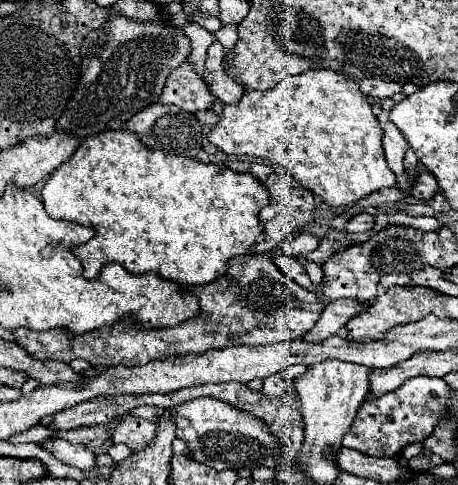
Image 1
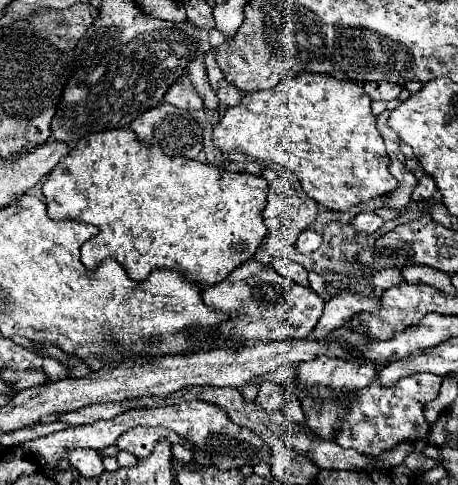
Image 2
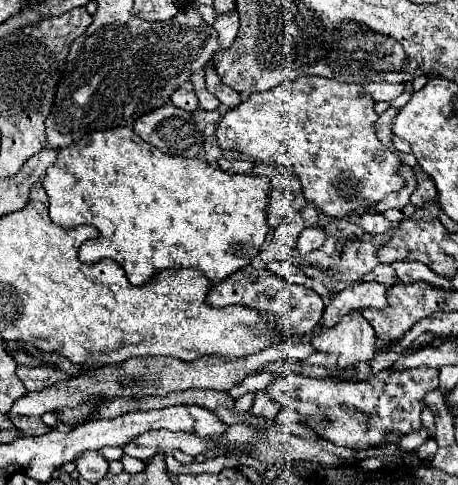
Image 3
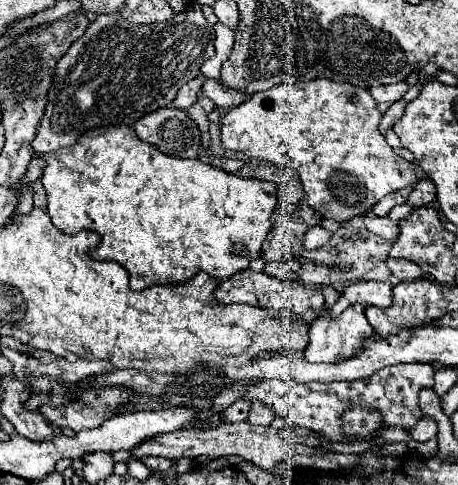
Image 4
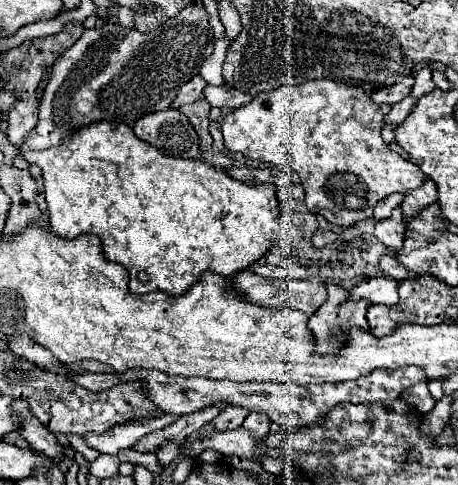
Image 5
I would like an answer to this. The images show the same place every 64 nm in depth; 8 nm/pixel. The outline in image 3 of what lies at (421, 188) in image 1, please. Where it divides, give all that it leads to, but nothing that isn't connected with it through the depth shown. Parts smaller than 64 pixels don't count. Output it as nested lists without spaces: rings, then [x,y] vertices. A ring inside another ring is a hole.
[[[426,178],[426,180],[418,182],[416,190],[412,192],[412,204],[414,204],[414,206],[422,206],[422,204],[434,200],[436,196],[438,196],[438,192],[436,192],[434,182],[432,182],[430,178]]]

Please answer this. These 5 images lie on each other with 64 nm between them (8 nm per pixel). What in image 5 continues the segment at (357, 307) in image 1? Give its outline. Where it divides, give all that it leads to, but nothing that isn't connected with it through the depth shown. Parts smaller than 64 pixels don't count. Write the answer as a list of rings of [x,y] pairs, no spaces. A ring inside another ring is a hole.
[[[368,278],[350,290],[348,300],[368,300],[370,304],[394,306],[398,302],[398,282],[390,278]]]

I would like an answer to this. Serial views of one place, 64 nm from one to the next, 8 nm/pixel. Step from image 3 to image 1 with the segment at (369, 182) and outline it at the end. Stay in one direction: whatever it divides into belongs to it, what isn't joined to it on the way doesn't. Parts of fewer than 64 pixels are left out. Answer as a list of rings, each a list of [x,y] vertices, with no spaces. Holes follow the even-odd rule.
[[[314,68],[290,76],[272,90],[252,90],[246,92],[238,104],[226,104],[208,140],[226,154],[248,154],[282,164],[304,188],[312,190],[330,206],[350,206],[380,188],[396,186],[396,176],[386,164],[382,128],[372,114],[372,106],[364,100],[364,94],[354,80],[328,68]]]

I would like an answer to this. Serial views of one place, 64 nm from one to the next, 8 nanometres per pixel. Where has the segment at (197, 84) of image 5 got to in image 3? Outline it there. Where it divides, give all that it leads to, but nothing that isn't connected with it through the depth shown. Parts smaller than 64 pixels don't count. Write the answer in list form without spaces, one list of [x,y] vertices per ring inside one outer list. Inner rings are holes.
[[[190,82],[182,84],[182,86],[170,96],[170,102],[172,102],[174,106],[182,108],[182,110],[188,110],[188,112],[194,112],[194,110],[198,108],[198,98],[196,98]]]

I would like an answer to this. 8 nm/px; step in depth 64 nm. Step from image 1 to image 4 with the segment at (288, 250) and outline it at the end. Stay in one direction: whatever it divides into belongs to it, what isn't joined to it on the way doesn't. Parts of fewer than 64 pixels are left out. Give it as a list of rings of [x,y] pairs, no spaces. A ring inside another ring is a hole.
[[[320,224],[310,228],[310,232],[306,232],[304,236],[304,250],[316,250],[320,246],[324,246],[330,240],[330,232],[324,230]]]

